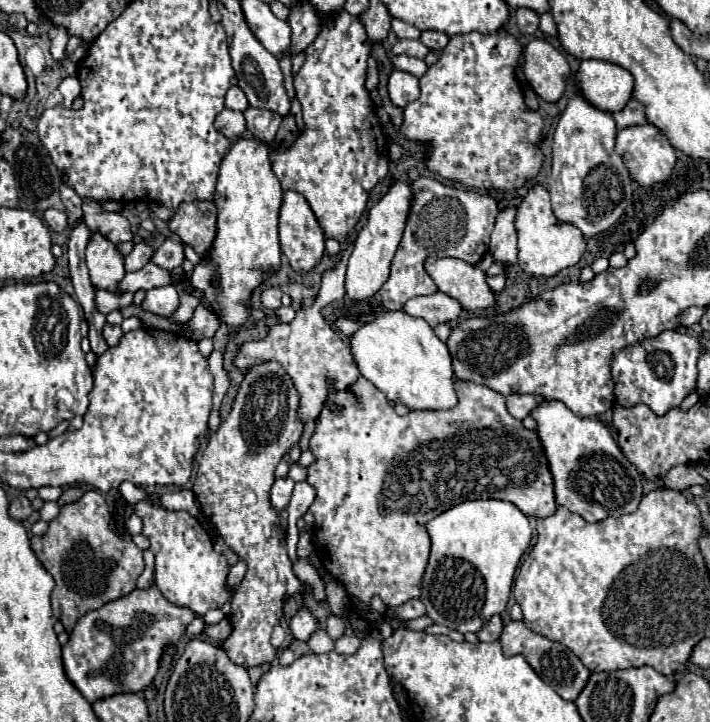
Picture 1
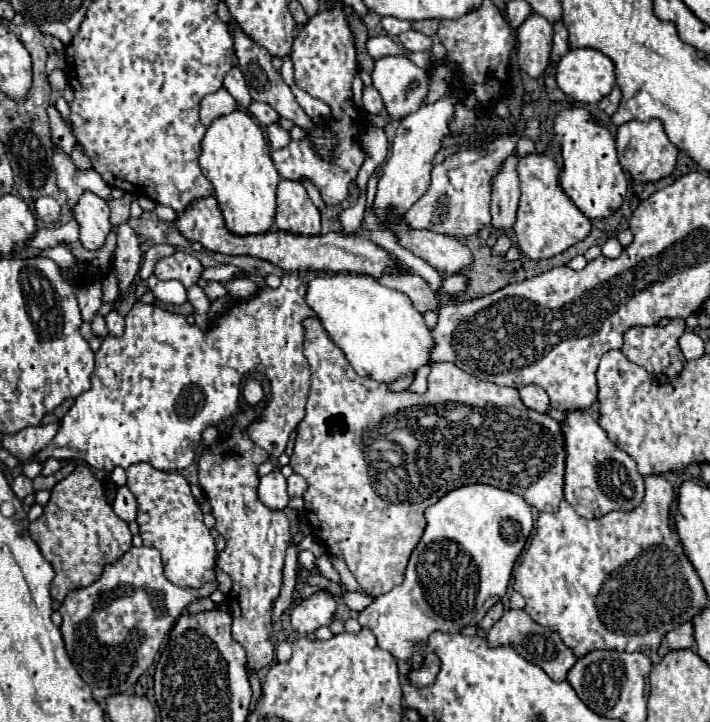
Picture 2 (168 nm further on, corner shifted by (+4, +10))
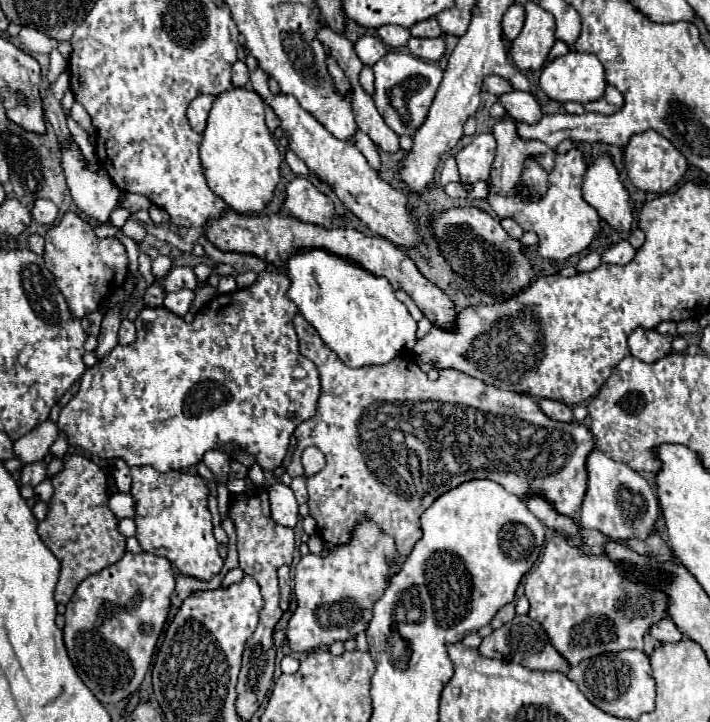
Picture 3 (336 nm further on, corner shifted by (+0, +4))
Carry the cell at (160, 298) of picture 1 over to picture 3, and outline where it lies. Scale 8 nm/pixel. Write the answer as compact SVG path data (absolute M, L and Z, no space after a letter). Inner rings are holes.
M177 290L173 294L165 292L163 306L167 310L171 310L173 314L177 314L177 316L185 316L187 310L189 310L189 306L191 306L191 302L193 302L193 298L195 298L195 294L191 290Z

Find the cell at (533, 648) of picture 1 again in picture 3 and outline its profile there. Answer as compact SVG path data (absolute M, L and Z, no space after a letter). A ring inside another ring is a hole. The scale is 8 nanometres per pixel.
M515 616L511 622L507 622L499 630L495 630L491 636L483 638L483 642L479 646L479 654L487 656L487 658L501 658L501 660L517 662L531 670L555 670L561 674L567 674L571 670L569 662L565 662L565 656L561 656L561 654L557 654L557 650L553 650L553 644L549 642L549 636L545 634L543 626L529 616Z

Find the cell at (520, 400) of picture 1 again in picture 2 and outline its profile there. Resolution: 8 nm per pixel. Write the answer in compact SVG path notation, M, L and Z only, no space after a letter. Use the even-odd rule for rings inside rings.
M529 384L529 386L521 388L519 394L521 394L521 400L523 400L523 404L525 404L527 408L537 410L537 412L541 412L541 414L549 412L549 396L547 396L547 392L545 392L543 388L539 388L539 386L535 386L535 384Z

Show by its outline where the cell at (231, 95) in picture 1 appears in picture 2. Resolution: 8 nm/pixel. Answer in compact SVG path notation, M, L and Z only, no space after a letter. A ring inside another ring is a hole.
M233 66L227 76L225 76L225 82L223 86L229 90L229 94L237 100L237 104L241 106L241 110L247 110L249 104L251 104L251 96L249 96L249 90L247 90L247 84L245 84L245 78L239 70L239 66Z

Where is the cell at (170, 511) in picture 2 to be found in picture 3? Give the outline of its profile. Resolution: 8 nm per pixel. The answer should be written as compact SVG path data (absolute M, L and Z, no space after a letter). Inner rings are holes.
M151 466L131 468L133 486L131 496L135 498L135 524L137 540L145 552L169 558L179 574L197 580L211 580L223 568L223 560L217 552L217 540L213 538L211 514L207 508L209 490L199 474L191 472L157 472Z

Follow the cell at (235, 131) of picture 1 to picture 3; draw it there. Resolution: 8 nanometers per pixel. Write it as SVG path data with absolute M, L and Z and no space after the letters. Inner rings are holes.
M201 94L197 96L189 108L187 108L187 118L189 118L189 124L195 132L203 132L205 130L205 122L207 122L207 116L209 116L209 110L213 106L213 96L209 94Z

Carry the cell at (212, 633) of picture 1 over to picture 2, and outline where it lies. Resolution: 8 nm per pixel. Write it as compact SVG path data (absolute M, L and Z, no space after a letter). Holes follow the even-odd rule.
M195 598L185 610L189 612L189 614L193 614L193 612L201 612L201 610L213 610L215 608L215 604L211 602L211 598Z

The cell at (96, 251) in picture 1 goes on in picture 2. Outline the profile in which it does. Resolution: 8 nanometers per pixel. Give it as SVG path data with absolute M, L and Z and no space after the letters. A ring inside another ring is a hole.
M83 192L73 208L73 216L81 224L81 244L89 250L101 248L107 234L113 230L107 200L93 192Z

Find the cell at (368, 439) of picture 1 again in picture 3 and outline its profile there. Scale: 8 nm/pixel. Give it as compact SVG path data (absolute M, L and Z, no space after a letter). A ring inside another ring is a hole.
M297 314L295 320L295 330L297 330L297 336L299 336L299 350L305 358L309 358L317 370L319 370L319 380L321 380L321 394L319 394L319 402L317 402L317 412L313 418L305 420L303 424L297 426L295 430L295 438L297 438L297 448L293 452L293 460L291 464L287 466L287 474L291 478L295 476L303 476L303 464L301 464L301 454L305 448L309 446L315 446L319 448L323 454L325 454L325 468L321 472L317 472L315 476L307 478L307 490L309 490L309 514L317 520L317 532L319 536L327 542L327 544L345 544L349 542L353 530L357 524L361 522L377 522L379 530L383 534L389 534L393 540L395 540L395 548L397 548L397 558L389 558L389 576L387 576L387 582L389 578L393 578L393 574L397 574L397 570L401 570L401 562L409 556L409 550L413 550L417 538L421 538L421 522L419 522L419 516L445 492L457 488L461 482L469 482L469 480L477 480L477 478L487 478L487 480L493 480L497 484L501 484L507 492L515 494L517 498L521 500L527 500L527 498L533 498L533 496L541 496L545 498L555 512L559 514L565 514L565 516L575 516L581 508L581 502L583 502L583 496L585 496L585 490L587 490L587 472L585 472L585 458L587 454L595 448L595 440L593 440L593 434L583 426L583 424L575 424L575 422L569 422L569 424L563 424L563 422L555 422L551 418L547 418L541 408L537 406L537 402L527 396L527 394L519 394L519 392L507 392L507 390L499 390L495 386L485 386L481 380L477 378L471 378L467 374L461 374L457 370L445 370L445 380L429 380L427 374L417 366L415 362L415 356L411 352L403 352L397 360L389 362L387 366L369 366L369 368L349 368L345 366L337 354L319 338L319 334L315 332L315 328L301 316Z

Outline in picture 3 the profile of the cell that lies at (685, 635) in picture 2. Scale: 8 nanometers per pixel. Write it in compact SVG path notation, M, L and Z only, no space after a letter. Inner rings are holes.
M661 620L659 624L655 624L655 626L651 626L651 632L649 632L651 636L655 636L659 642L663 642L663 644L667 644L667 642L671 642L671 644L677 644L681 638L683 638L683 634L677 630L677 626L671 622L671 620Z

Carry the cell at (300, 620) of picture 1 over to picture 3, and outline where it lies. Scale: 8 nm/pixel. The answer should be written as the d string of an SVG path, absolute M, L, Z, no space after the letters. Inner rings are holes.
M373 522L359 524L353 538L345 546L329 550L327 558L307 554L295 566L295 596L297 610L289 620L287 640L293 650L309 652L329 646L335 640L345 642L363 632L371 620L371 608L385 592L387 558L395 556L393 538L379 532Z

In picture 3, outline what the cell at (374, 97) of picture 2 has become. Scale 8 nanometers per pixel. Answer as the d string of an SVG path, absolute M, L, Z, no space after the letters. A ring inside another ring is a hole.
M365 66L365 68L361 70L361 74L359 74L359 84L361 84L361 88L363 88L369 96L373 96L373 70L371 70L369 66Z

